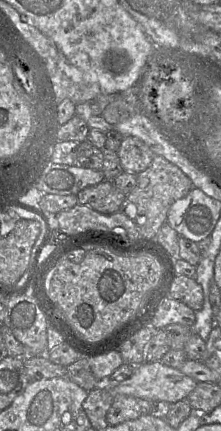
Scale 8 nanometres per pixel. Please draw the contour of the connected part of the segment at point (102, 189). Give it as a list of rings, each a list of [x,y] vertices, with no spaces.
[[[104,180],[82,189],[76,197],[81,205],[87,205],[102,214],[112,214],[120,209],[126,195],[112,180]]]

